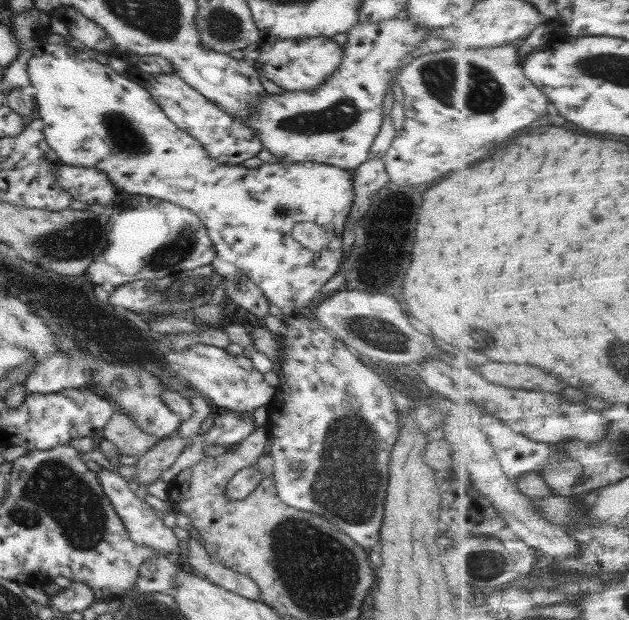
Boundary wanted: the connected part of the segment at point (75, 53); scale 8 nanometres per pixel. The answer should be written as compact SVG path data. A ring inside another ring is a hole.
M45 41L33 47L32 57L28 62L27 71L30 84L37 88L34 100L37 104L39 117L44 123L42 133L45 134L46 143L55 151L58 161L62 165L66 164L79 168L94 168L102 172L107 177L107 180L117 187L119 192L147 196L149 200L158 199L159 201L170 202L179 207L185 207L191 210L192 213L195 213L200 218L199 221L207 226L207 234L209 234L209 238L211 238L211 241L215 244L215 250L217 250L219 259L227 261L227 263L233 263L237 269L242 271L243 275L263 290L265 297L271 304L275 305L275 307L280 307L281 309L285 309L285 311L311 307L311 303L313 303L313 299L317 297L317 293L319 293L320 289L336 274L337 269L339 269L339 263L341 263L341 257L343 257L343 251L341 251L341 234L343 234L345 220L347 220L346 218L354 199L352 173L331 165L314 162L301 164L279 162L273 163L273 165L263 163L260 167L254 169L245 169L242 165L219 164L216 160L211 160L207 156L205 149L193 139L193 137L190 137L189 134L177 128L177 125L163 113L163 110L153 101L151 94L147 92L142 85L131 80L127 74L117 73L109 64L104 65L97 62L90 53L72 48L71 46L67 47L60 44L51 44ZM304 221L315 222L322 226L332 225L334 227L335 237L337 237L337 239L333 239L333 241L329 243L329 247L327 247L331 253L327 253L327 255L315 259L313 252L309 251L309 249L305 249L301 243L297 243L297 241L293 239L291 233L293 226L296 223Z

